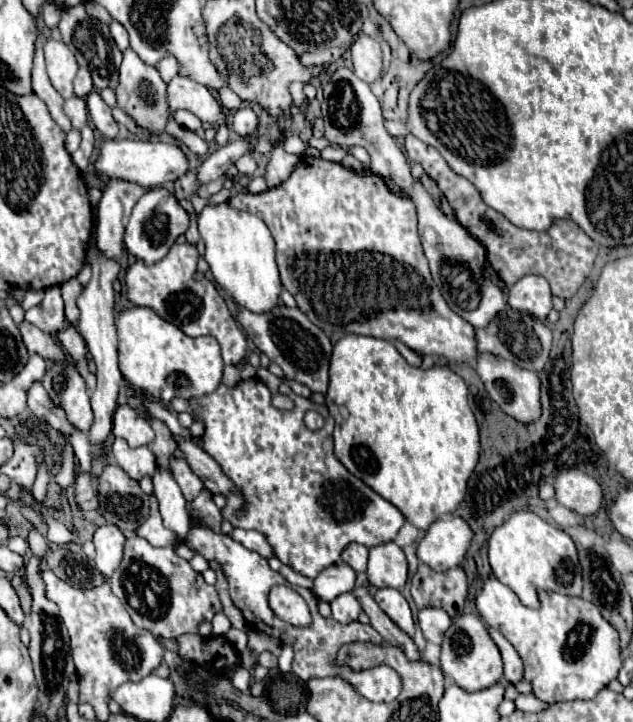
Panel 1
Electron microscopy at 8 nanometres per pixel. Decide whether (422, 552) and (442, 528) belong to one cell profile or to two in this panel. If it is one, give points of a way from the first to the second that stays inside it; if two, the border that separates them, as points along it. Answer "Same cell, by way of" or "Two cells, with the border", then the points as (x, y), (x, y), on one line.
Same cell, by way of (429, 540)

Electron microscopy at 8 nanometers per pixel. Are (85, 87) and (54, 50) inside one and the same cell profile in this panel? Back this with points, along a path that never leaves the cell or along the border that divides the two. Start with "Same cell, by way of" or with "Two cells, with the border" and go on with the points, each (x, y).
Two cells, with the border (75, 96), (73, 81), (76, 77), (76, 74), (78, 73), (79, 67)

